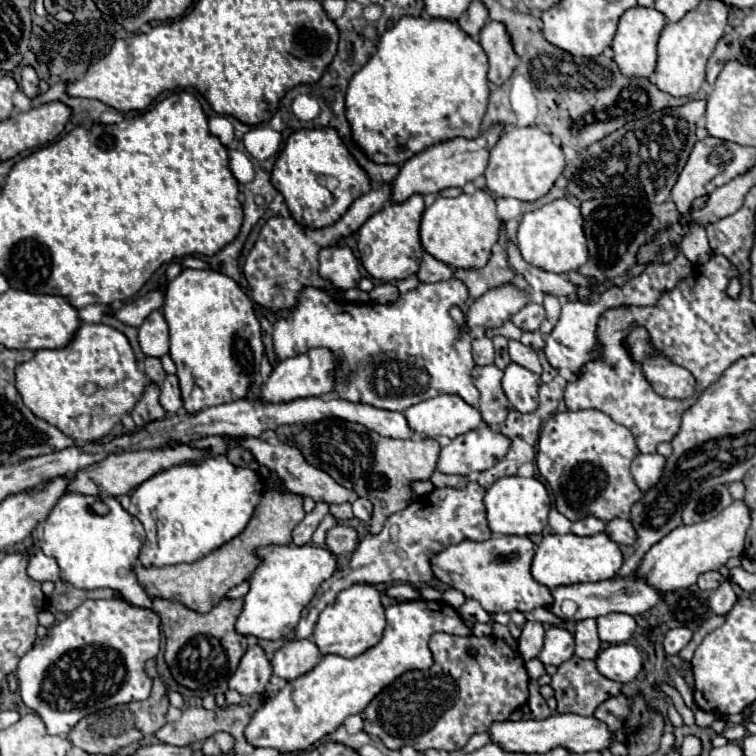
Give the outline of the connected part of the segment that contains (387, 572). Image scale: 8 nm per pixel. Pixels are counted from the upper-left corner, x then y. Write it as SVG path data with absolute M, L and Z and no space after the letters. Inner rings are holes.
M471 481L465 489L433 489L433 493L419 497L417 501L413 501L407 509L393 513L381 533L373 535L369 533L359 547L355 549L349 565L345 569L335 571L317 591L317 595L313 597L313 601L303 609L303 617L297 625L297 639L305 639L311 637L317 617L319 613L335 601L337 593L341 589L351 587L353 583L369 583L369 585L377 585L377 583L411 583L415 587L421 587L425 583L429 583L433 579L431 573L431 565L429 565L429 555L445 549L447 545L459 543L463 539L471 539L471 541L485 541L491 537L491 531L487 527L487 519L485 519L485 507L483 507L483 495L485 489Z

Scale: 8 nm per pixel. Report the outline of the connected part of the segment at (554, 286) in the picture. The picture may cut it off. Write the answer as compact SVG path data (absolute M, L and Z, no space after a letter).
M505 241L505 251L507 251L507 257L509 257L509 265L525 277L525 281L535 289L535 291L543 291L543 293L549 293L549 295L555 295L555 297L567 297L567 299L577 299L575 295L575 287L567 281L565 275L555 275L555 273L547 273L543 269L537 269L529 263L523 261L521 253L519 253L519 247L513 243L513 241Z

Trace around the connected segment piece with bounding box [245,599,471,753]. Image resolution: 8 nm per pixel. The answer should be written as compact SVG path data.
M405 601L391 605L385 615L387 627L375 647L353 659L323 655L323 659L309 673L289 681L275 697L269 697L265 705L255 711L245 729L245 739L253 747L271 747L279 753L305 751L327 733L335 731L345 717L361 713L383 687L387 687L405 671L429 669L433 659L427 643L433 633L471 633L459 613L443 601Z

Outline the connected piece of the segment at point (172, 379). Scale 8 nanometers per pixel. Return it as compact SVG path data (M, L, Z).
M167 375L167 379L163 381L159 403L167 413L177 413L183 407L181 391L179 391L179 383L177 383L175 375Z

